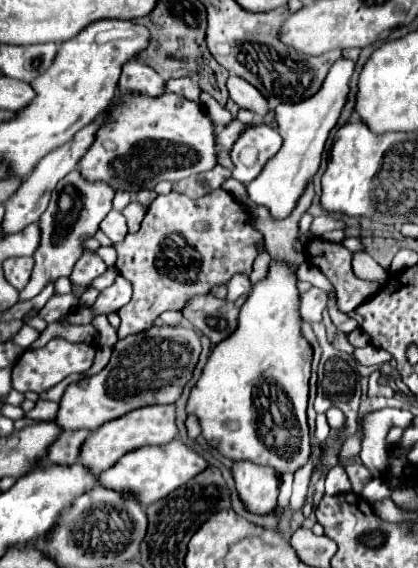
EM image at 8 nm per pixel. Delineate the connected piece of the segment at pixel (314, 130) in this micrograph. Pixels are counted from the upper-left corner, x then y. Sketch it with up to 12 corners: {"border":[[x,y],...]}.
{"border":[[355,61],[275,109],[283,147],[247,185],[273,219],[293,213],[347,103]]}

